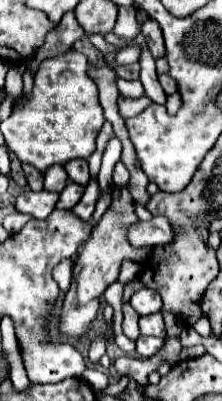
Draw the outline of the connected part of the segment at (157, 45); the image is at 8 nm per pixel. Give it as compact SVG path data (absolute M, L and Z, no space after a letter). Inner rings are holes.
M148 19L144 25L142 25L142 33L148 41L148 47L154 55L154 59L158 57L164 57L166 55L166 47L164 47L164 39L162 39L162 29L158 27L158 23L154 19Z

